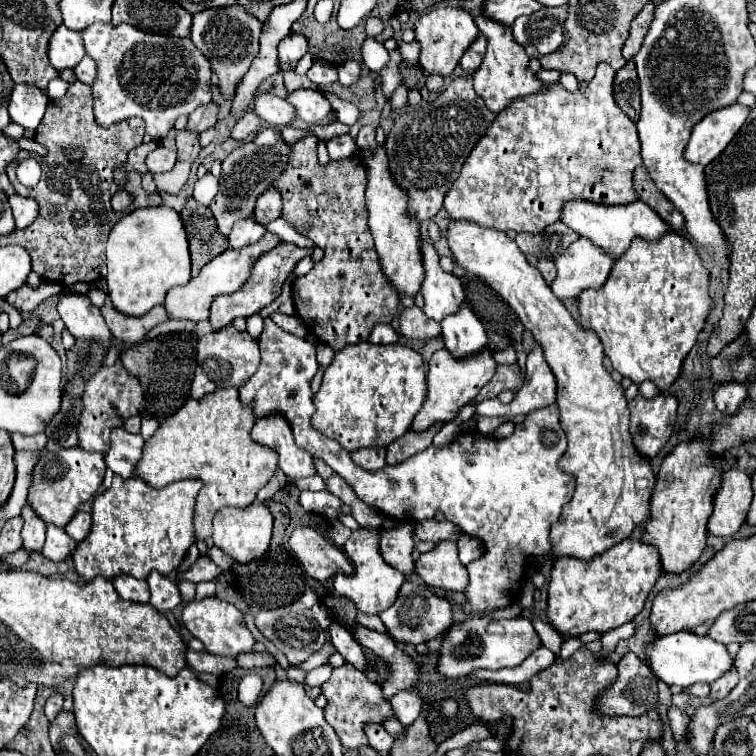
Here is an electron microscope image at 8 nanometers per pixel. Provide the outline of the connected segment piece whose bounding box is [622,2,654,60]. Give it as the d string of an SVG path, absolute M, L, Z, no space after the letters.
M650 2L650 4L646 4L646 6L642 8L642 12L632 20L630 36L628 36L628 40L626 40L624 48L622 48L622 54L624 54L626 60L630 60L632 56L638 54L638 50L640 50L640 46L642 46L642 42L644 42L644 36L646 36L648 28L650 28L650 22L652 22L652 20L654 20L654 4Z

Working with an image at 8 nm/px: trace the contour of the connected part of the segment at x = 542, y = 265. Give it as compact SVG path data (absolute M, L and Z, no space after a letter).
M536 258L536 260L532 260L532 264L538 268L538 272L542 274L542 278L548 284L552 284L552 280L556 278L556 266L554 266L554 262L546 260L546 258Z

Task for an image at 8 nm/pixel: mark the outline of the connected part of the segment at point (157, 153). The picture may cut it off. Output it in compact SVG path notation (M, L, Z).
M158 146L146 158L146 166L152 174L168 172L168 170L174 168L174 164L176 164L176 150L170 150L170 148L164 148L164 146Z

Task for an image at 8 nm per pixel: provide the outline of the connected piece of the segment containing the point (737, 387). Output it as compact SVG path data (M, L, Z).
M726 382L714 388L714 402L722 414L734 414L746 398L746 388L740 382Z

